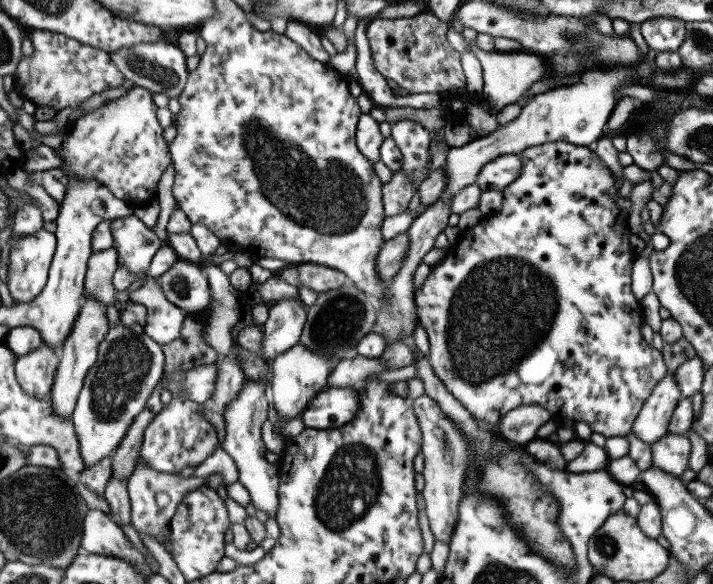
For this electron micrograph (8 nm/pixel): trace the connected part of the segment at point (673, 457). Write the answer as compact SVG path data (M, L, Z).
M668 432L666 436L649 446L652 466L675 479L680 479L683 472L688 469L690 442L687 436Z

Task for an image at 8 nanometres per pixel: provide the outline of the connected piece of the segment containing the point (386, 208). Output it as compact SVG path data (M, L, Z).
M401 170L393 172L393 176L380 188L384 216L397 215L407 209L415 191L415 184Z

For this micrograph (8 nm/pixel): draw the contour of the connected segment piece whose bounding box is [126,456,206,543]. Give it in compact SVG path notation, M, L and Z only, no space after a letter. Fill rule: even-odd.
M136 457L136 466L133 473L126 480L126 491L130 507L130 522L136 532L141 532L159 543L163 543L169 531L170 519L179 505L180 499L186 492L200 487L206 482L205 477L189 476L187 479L176 480L175 476L168 473L159 473L150 470Z

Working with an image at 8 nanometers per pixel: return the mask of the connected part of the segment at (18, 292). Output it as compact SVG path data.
M39 229L34 234L18 236L11 242L7 254L6 286L13 302L24 304L33 300L45 286L48 268L56 248L56 239L52 233Z

